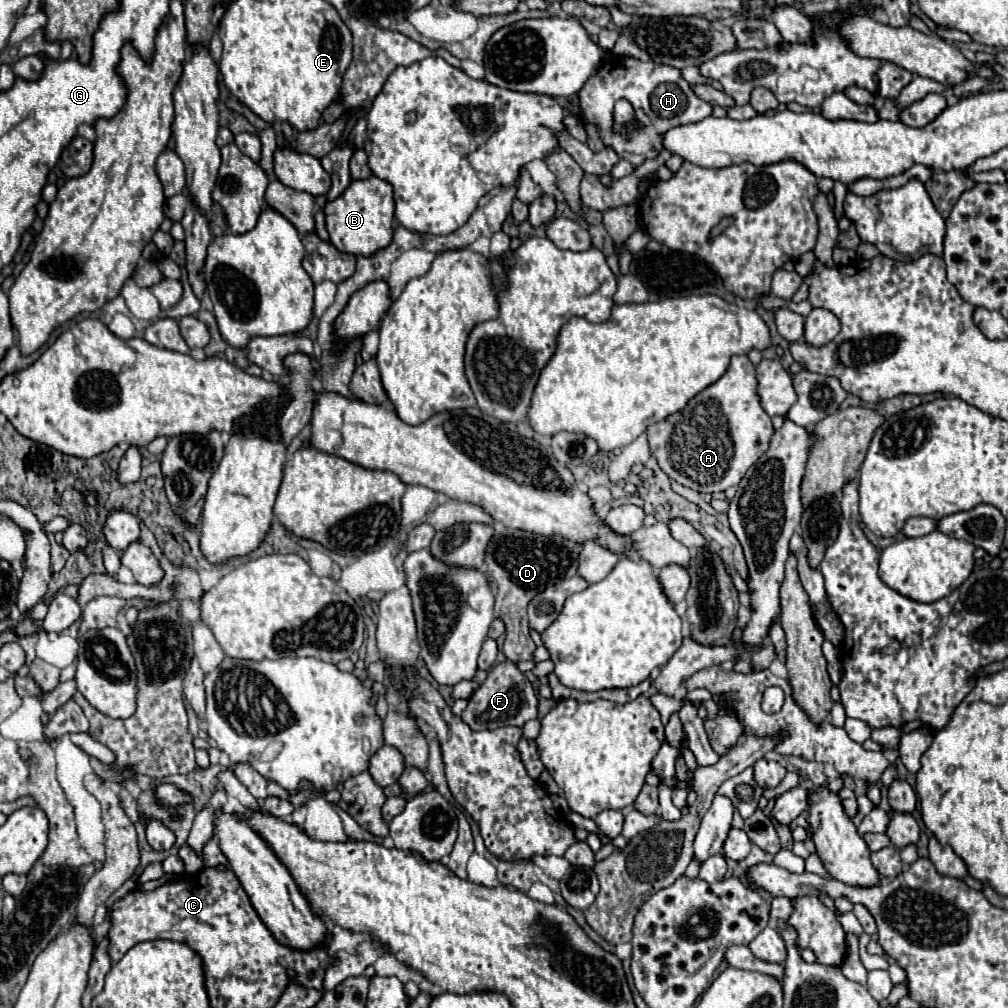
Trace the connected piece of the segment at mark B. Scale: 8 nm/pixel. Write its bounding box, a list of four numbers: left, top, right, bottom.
[324,175,396,257]

